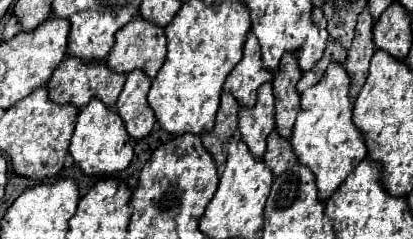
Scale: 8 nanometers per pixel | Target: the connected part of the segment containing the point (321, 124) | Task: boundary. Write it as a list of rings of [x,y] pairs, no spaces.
[[[331,64],[325,76],[301,94],[301,108],[297,112],[295,128],[291,134],[291,146],[297,162],[307,166],[315,174],[317,192],[325,202],[347,178],[353,168],[365,160],[365,142],[361,132],[353,126],[353,104],[349,100],[349,76],[341,64]]]

